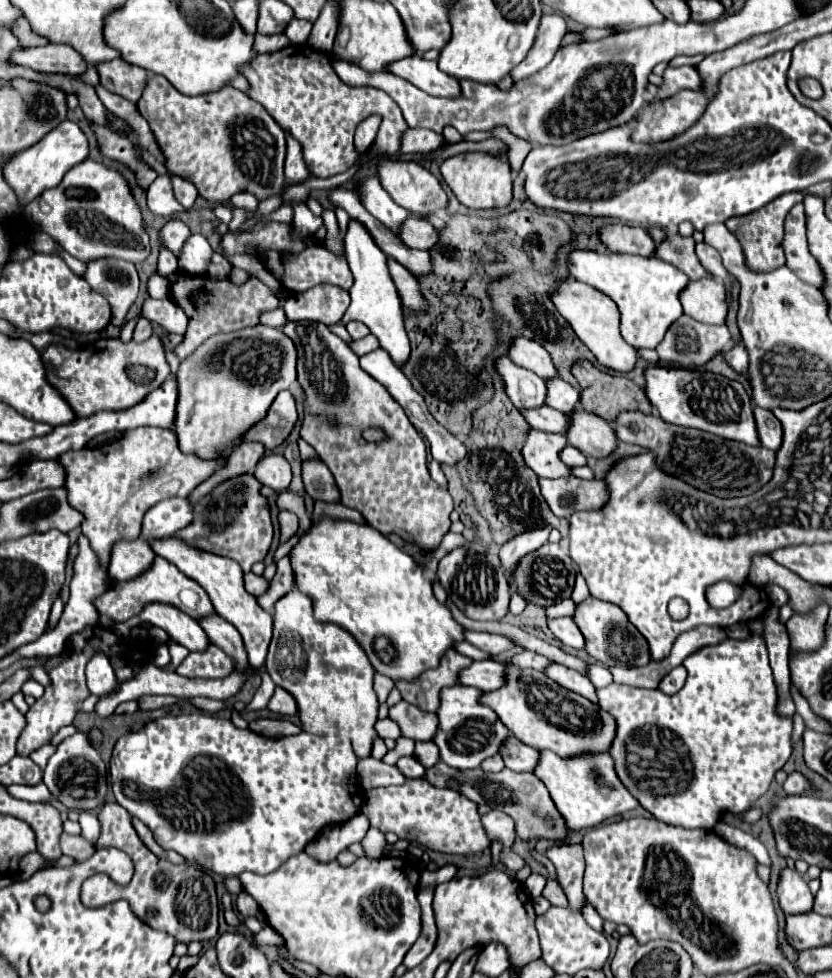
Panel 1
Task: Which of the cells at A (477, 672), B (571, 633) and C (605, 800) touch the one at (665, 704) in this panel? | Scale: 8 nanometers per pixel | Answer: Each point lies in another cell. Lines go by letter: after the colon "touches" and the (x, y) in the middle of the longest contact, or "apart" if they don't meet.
A: apart
B: apart
C: touches (622, 783)

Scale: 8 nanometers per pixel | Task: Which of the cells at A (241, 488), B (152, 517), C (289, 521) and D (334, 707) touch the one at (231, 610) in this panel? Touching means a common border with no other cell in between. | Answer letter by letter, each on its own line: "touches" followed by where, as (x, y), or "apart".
A: touches (210, 552)
B: touches (160, 537)
C: apart
D: touches (271, 637)

